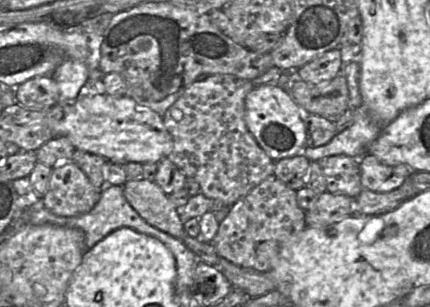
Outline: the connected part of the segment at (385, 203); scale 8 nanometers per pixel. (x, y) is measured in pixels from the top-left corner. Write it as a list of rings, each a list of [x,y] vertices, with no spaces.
[[[408,177],[401,186],[390,192],[374,192],[362,190],[356,197],[359,215],[380,215],[399,207],[408,199],[414,197],[414,185]]]

